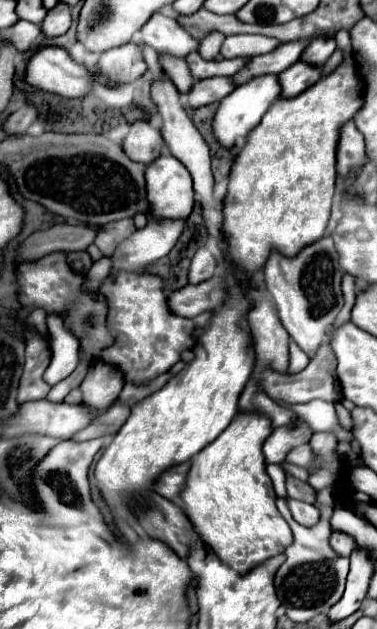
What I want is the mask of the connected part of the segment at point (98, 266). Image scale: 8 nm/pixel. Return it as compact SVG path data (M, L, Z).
M101 257L99 261L93 261L93 265L91 265L87 275L89 275L89 279L95 279L95 283L99 283L109 273L111 267L113 267L111 257Z

